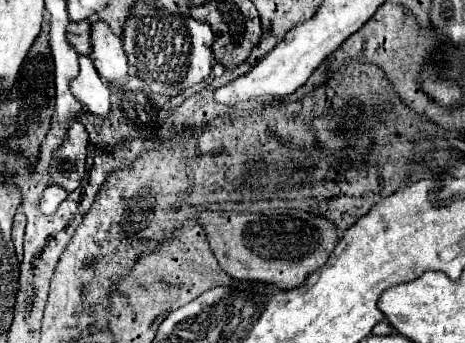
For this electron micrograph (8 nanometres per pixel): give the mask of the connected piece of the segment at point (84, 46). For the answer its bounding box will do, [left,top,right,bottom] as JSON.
[67,22,91,54]

